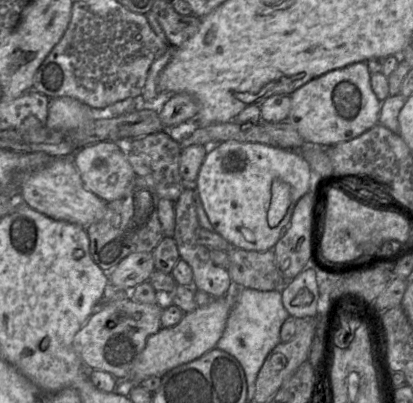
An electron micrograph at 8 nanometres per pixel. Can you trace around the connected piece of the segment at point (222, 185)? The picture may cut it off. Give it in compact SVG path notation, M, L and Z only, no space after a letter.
M228 140L210 147L195 189L214 232L233 247L268 251L284 233L297 202L309 191L314 179L310 165L297 150Z

